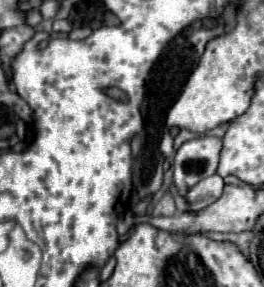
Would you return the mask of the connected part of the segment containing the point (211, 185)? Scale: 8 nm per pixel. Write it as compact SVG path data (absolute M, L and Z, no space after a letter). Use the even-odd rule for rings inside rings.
M210 175L200 183L196 183L186 195L190 201L190 211L200 211L212 205L222 195L222 189L224 189L224 179L220 175Z

